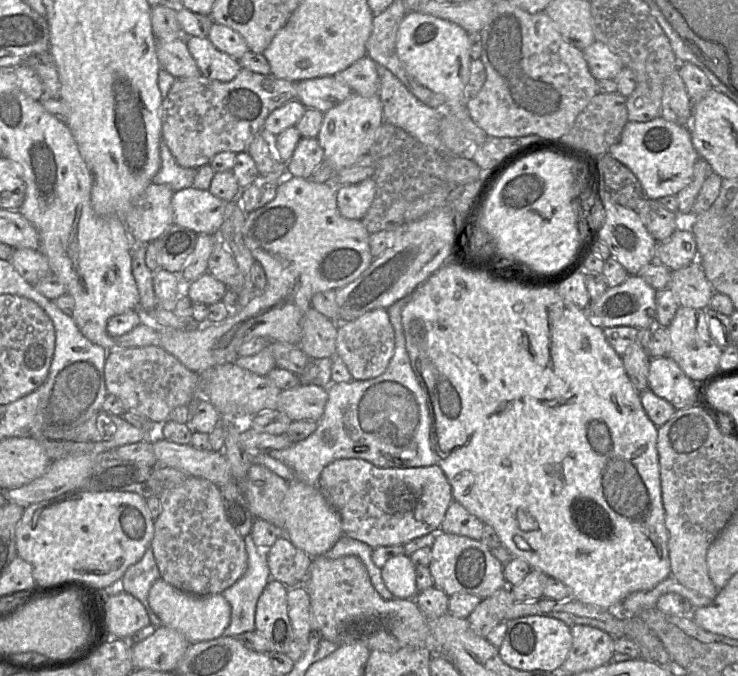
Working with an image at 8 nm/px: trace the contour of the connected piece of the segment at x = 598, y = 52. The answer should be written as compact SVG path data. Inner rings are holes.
M594 41L583 51L591 75L596 80L613 80L624 68L620 58L600 41Z

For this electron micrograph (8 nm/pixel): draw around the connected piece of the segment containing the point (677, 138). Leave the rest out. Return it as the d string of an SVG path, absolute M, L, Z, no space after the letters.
M662 117L647 122L628 121L619 141L609 148L608 153L635 175L645 198L651 200L676 195L686 188L693 179L694 165L699 158L689 129Z

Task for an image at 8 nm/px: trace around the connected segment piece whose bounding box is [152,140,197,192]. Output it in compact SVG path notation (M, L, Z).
M163 140L160 143L160 160L160 169L153 177L152 183L167 184L174 192L192 187L197 169L184 168L177 164Z

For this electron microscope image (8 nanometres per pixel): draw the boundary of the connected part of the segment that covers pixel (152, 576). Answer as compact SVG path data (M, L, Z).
M151 547L147 548L142 558L129 566L121 578L122 588L138 599L146 609L152 625L159 627L160 618L154 613L148 601L148 592L152 584L160 578L156 560Z

